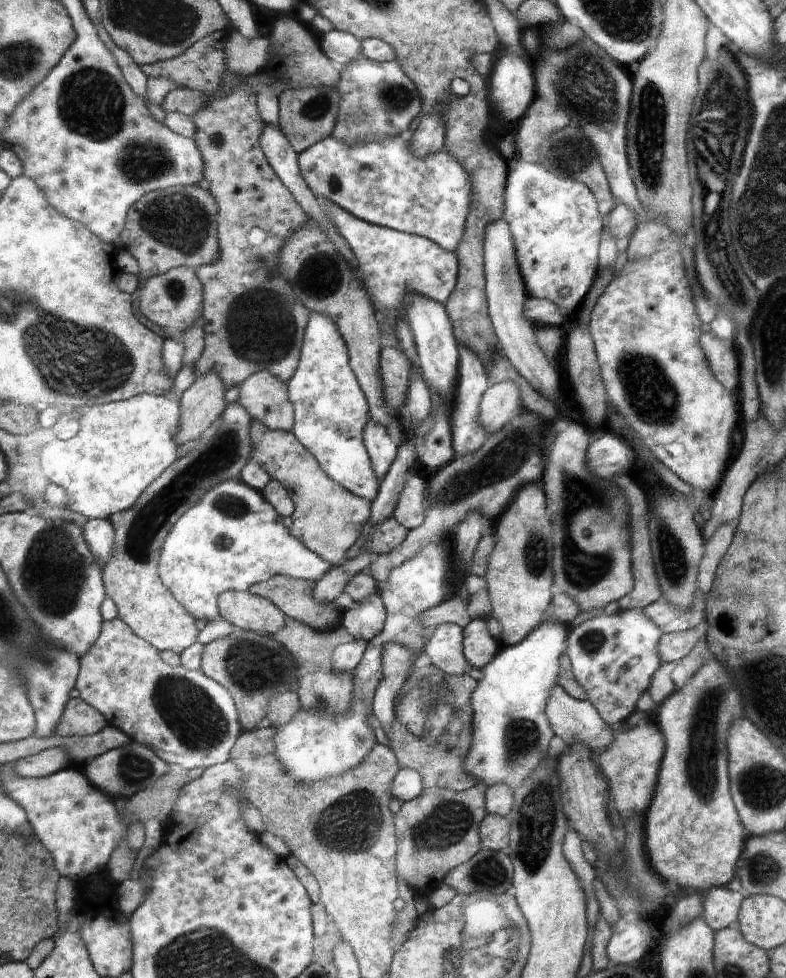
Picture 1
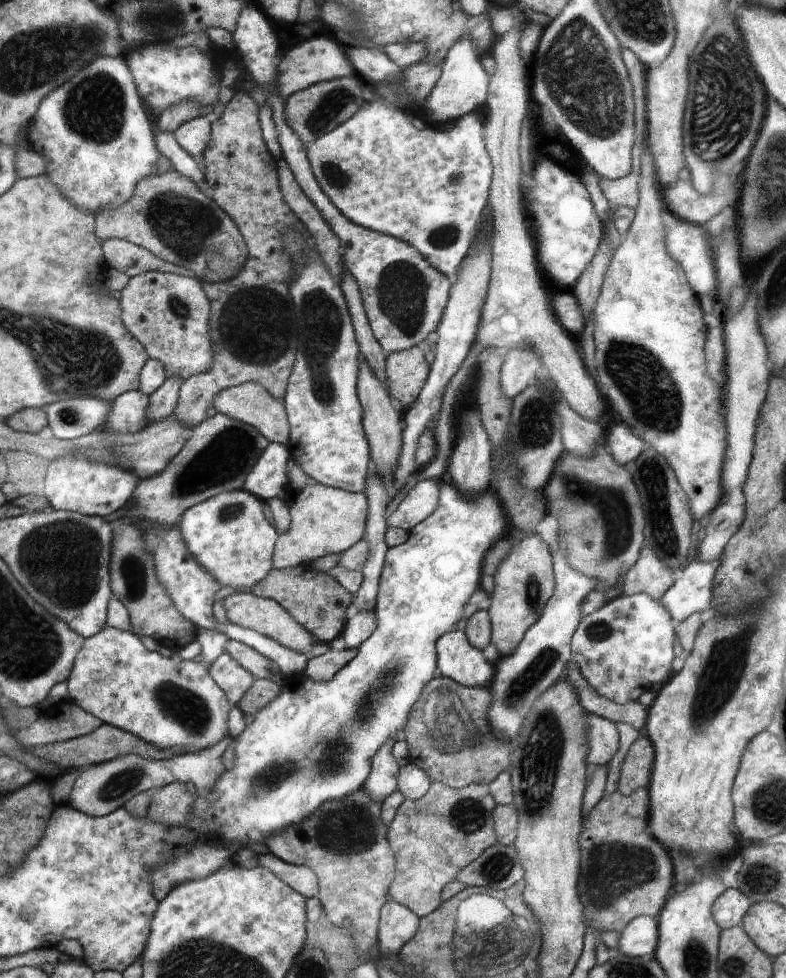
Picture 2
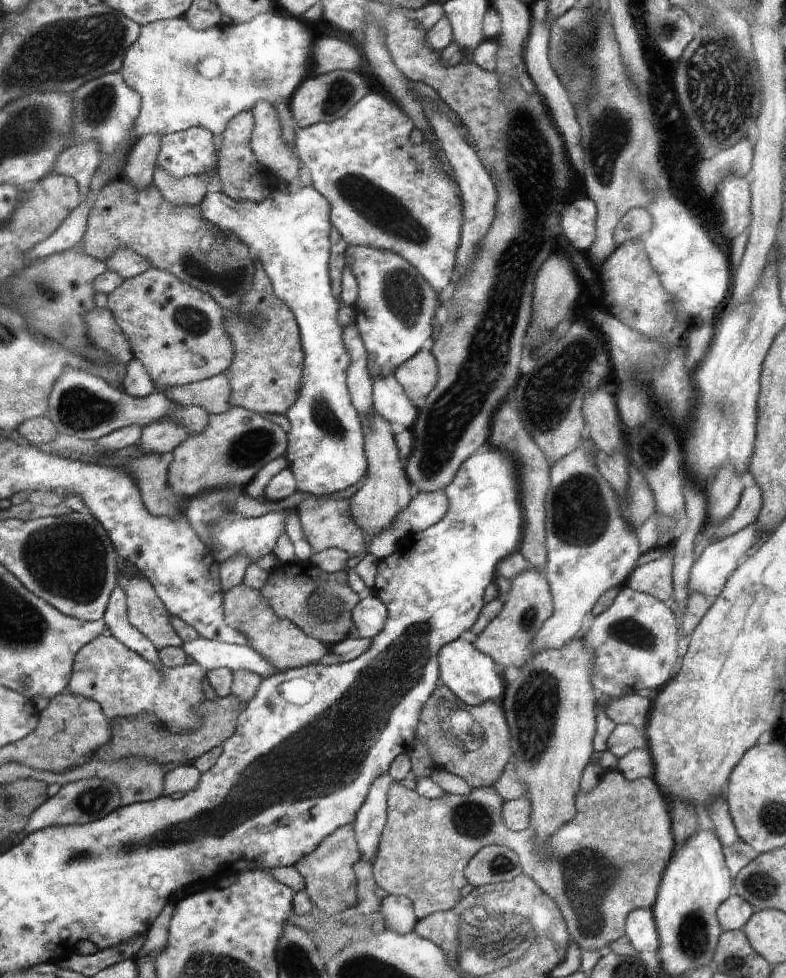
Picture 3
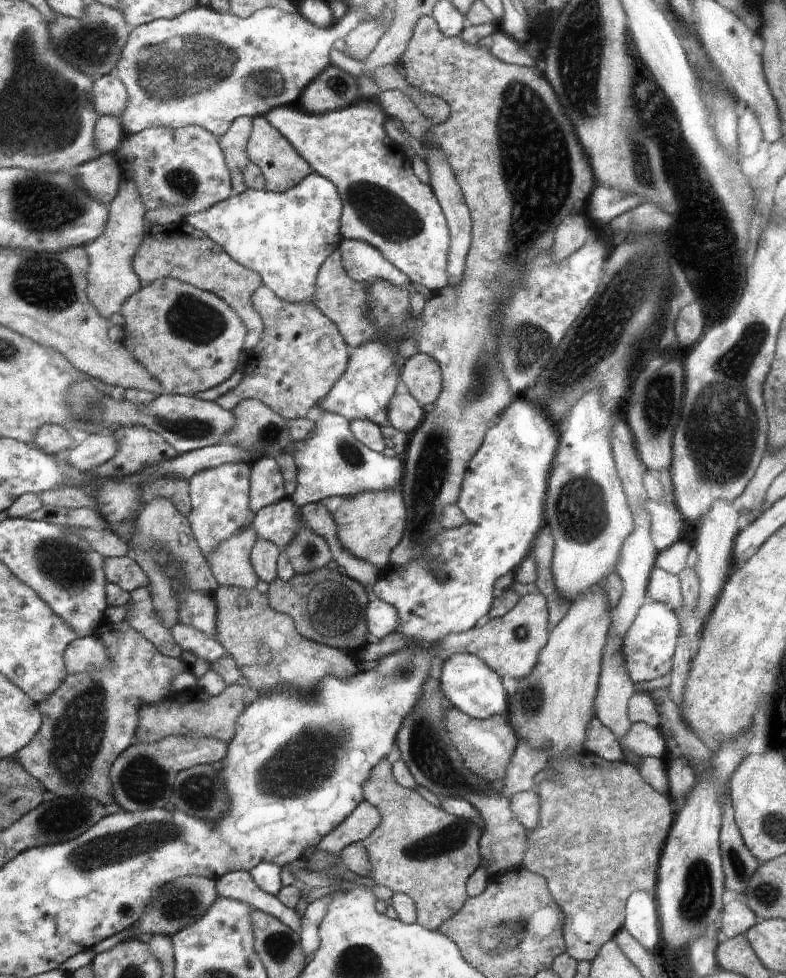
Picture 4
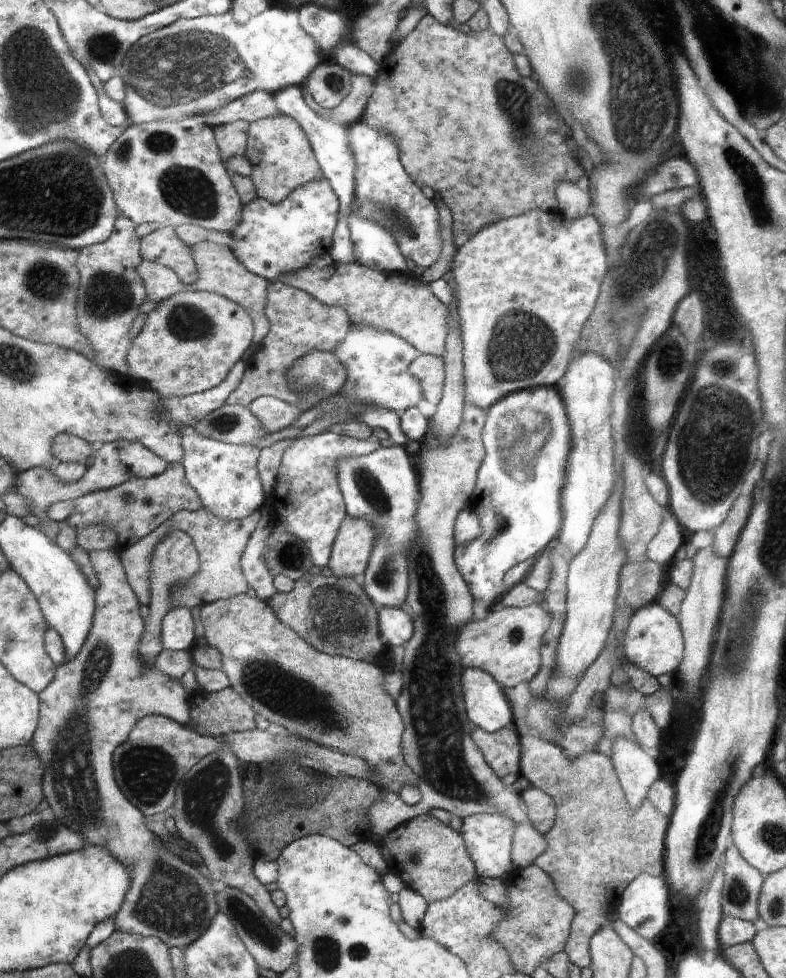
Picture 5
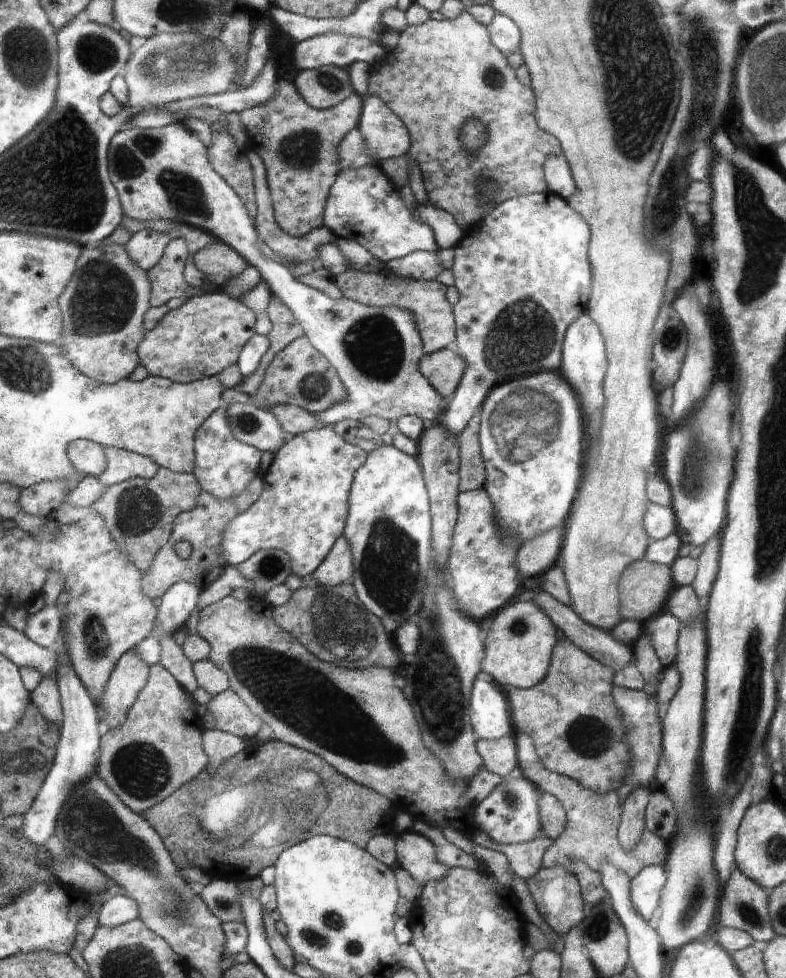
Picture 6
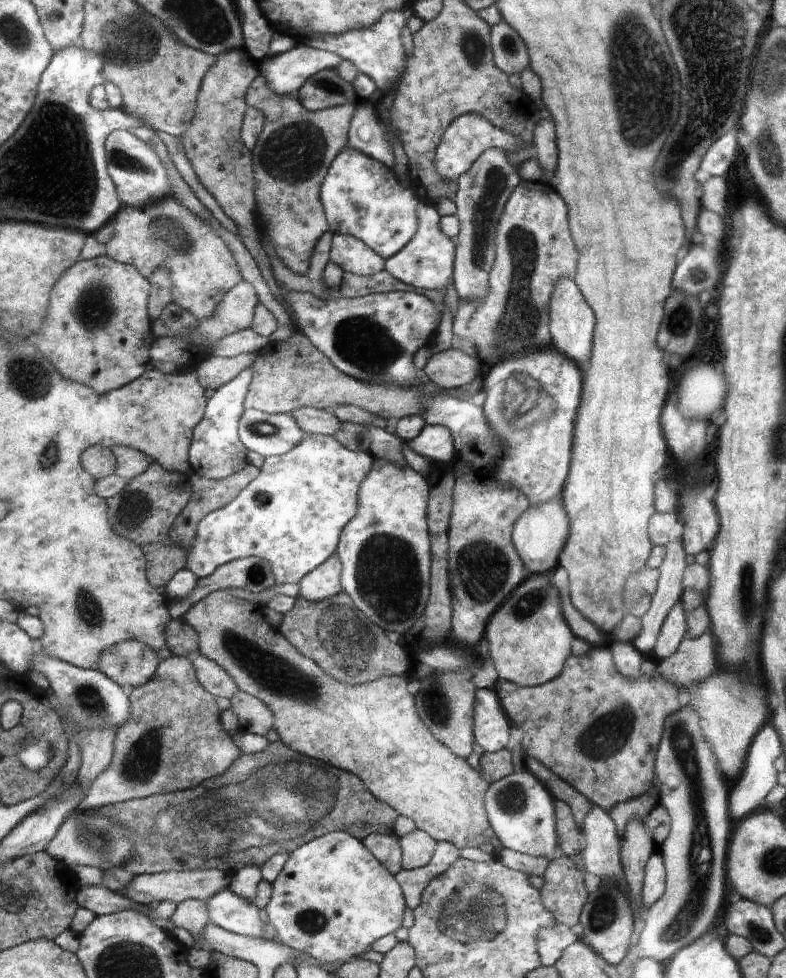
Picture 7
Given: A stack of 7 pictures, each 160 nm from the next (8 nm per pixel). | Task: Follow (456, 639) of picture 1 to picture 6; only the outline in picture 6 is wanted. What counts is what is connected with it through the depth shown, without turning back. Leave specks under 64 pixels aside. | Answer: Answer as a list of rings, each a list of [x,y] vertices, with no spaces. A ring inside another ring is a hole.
[[[482,678],[473,684],[472,724],[480,740],[498,740],[512,732],[506,698]]]

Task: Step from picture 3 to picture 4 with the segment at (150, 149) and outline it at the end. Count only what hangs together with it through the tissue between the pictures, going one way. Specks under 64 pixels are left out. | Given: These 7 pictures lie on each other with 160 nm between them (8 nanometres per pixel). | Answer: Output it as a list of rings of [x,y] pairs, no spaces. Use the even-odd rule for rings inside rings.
[[[132,178],[121,180],[121,188],[117,197],[109,205],[109,224],[106,225],[101,237],[89,243],[86,249],[88,256],[88,285],[86,294],[90,304],[98,310],[98,314],[110,323],[111,317],[122,310],[122,307],[129,301],[132,294],[136,294],[142,288],[141,280],[134,271],[133,260],[145,241],[145,206]]]

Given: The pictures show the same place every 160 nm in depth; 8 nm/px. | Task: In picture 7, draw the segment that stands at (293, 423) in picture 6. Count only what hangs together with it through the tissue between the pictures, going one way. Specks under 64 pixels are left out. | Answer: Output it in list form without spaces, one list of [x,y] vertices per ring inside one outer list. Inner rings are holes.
[[[313,407],[298,408],[292,416],[305,434],[334,436],[342,425],[332,413]]]

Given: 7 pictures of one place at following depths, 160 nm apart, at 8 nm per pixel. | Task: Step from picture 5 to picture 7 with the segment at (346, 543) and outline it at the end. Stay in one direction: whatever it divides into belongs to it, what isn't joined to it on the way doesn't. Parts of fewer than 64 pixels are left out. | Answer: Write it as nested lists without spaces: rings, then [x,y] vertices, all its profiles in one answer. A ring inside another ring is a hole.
[[[334,553],[323,565],[319,565],[298,584],[299,596],[308,602],[322,602],[341,593],[341,562]]]

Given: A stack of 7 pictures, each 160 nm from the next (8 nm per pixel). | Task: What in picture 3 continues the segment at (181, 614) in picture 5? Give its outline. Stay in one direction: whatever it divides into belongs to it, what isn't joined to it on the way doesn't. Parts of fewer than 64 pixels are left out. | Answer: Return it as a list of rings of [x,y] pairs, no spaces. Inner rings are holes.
[[[199,637],[191,642],[185,642],[181,647],[207,672],[219,668],[229,668],[231,671],[247,670],[258,674],[263,679],[279,672],[271,660],[250,646]]]

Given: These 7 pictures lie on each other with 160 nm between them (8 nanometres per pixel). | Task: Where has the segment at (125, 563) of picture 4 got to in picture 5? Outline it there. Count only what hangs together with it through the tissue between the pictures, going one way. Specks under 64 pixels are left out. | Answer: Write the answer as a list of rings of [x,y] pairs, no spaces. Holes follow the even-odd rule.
[[[102,548],[88,551],[88,556],[99,581],[98,587],[94,588],[93,629],[72,661],[56,666],[52,682],[42,692],[38,692],[40,716],[32,744],[46,768],[46,800],[54,812],[56,822],[64,824],[76,834],[82,834],[88,846],[108,848],[112,856],[132,872],[125,902],[122,902],[121,910],[118,910],[115,930],[157,937],[168,947],[184,951],[184,948],[188,948],[208,930],[219,912],[217,893],[212,889],[203,868],[186,863],[158,844],[157,835],[144,823],[145,815],[125,798],[118,786],[113,773],[113,753],[129,738],[140,718],[160,714],[187,726],[188,722],[192,722],[193,711],[188,706],[188,694],[181,680],[168,678],[155,668],[148,673],[141,672],[138,642],[145,633],[145,622],[139,614],[140,600],[128,582],[119,553],[112,548]]]

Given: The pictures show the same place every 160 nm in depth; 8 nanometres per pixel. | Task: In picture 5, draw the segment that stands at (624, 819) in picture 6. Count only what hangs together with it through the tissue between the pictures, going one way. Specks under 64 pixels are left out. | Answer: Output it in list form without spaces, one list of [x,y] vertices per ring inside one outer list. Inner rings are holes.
[[[626,737],[615,738],[612,747],[614,766],[620,776],[631,811],[636,810],[646,798],[650,785],[662,774],[662,766],[633,740]]]

